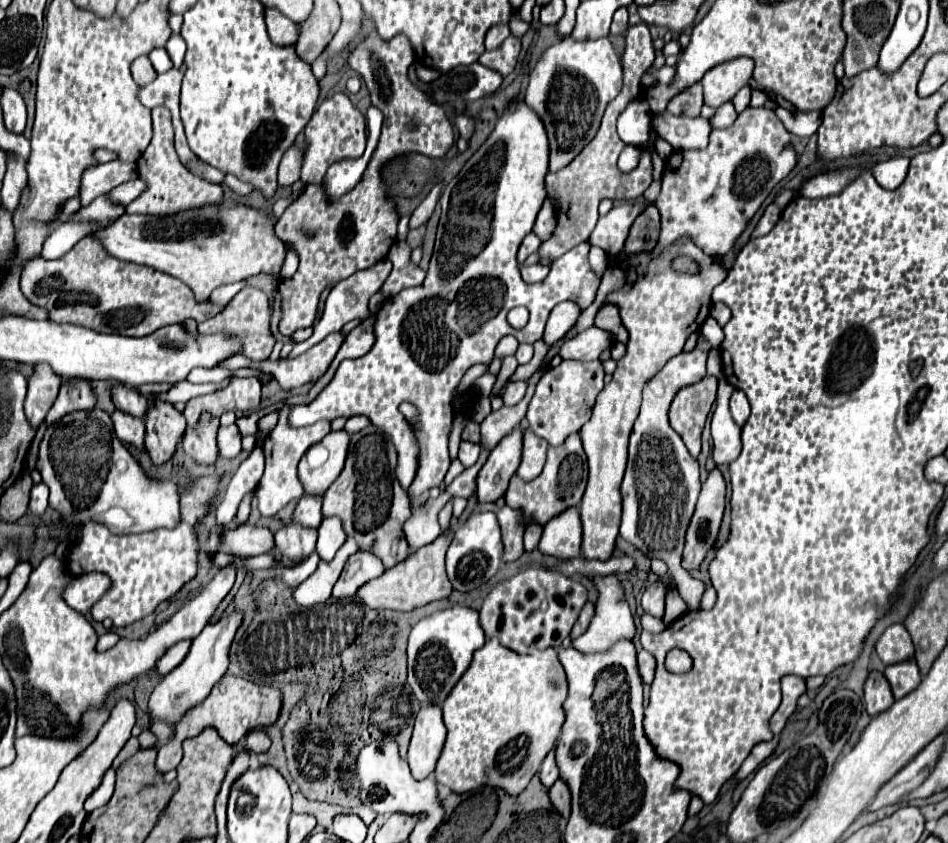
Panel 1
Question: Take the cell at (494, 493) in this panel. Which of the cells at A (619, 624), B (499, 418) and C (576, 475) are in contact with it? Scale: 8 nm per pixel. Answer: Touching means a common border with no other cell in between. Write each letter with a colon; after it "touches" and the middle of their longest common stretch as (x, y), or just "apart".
A: apart
B: touches (502, 437)
C: touches (508, 484)

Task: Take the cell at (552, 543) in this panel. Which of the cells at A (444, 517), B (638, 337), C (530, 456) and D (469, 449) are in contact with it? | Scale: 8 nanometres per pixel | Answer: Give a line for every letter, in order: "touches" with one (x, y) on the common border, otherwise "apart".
A: apart
B: touches (581, 529)
C: apart
D: apart

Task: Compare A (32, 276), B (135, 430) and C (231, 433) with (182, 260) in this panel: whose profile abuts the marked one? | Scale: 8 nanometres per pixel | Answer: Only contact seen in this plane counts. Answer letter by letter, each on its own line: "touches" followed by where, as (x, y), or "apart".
A: touches (151, 267)
B: apart
C: apart

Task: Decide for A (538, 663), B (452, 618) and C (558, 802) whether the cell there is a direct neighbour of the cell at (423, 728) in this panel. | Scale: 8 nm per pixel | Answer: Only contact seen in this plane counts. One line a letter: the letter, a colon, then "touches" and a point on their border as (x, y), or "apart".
A: touches (444, 741)
B: touches (431, 704)
C: apart

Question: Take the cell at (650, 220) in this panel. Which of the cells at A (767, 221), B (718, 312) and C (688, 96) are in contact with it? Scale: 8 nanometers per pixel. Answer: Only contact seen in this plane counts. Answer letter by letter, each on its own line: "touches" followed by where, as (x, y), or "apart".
A: apart
B: apart
C: apart

